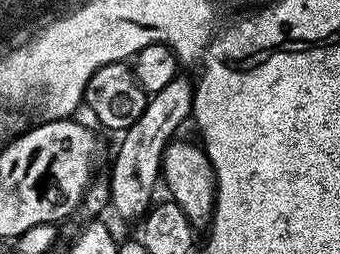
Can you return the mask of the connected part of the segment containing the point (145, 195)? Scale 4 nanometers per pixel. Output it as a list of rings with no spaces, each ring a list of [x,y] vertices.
[[[177,75],[159,93],[149,94],[144,111],[132,127],[122,134],[122,142],[118,145],[118,154],[114,157],[114,166],[110,169],[109,208],[122,221],[134,221],[146,216],[155,200],[154,188],[160,185],[162,172],[162,156],[166,146],[175,140],[178,128],[185,121],[191,120],[194,111],[194,85],[183,75]]]

